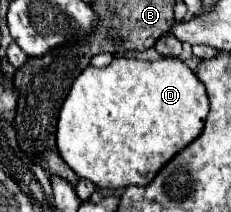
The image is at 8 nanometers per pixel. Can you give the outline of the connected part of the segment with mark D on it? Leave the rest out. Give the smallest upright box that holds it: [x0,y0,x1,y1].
[57,57,209,189]

